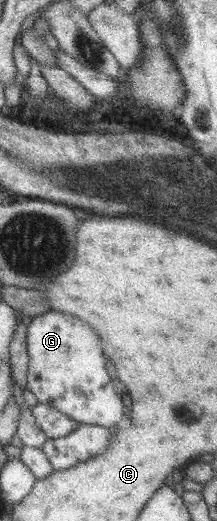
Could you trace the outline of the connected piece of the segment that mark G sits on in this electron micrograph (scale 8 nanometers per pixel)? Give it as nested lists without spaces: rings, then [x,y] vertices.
[[[47,310],[32,317],[26,327],[26,388],[38,403],[51,406],[79,424],[111,428],[124,416],[124,404],[112,390],[98,342],[92,328],[70,314]]]

